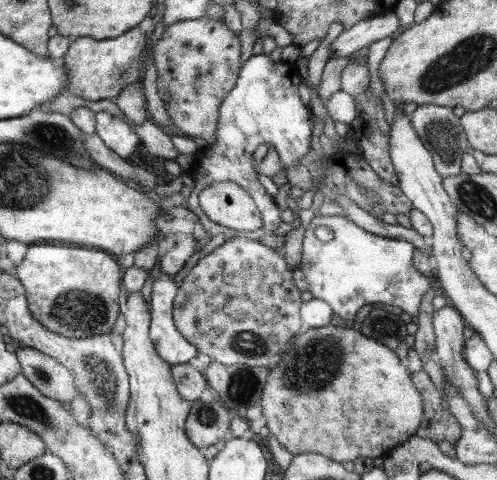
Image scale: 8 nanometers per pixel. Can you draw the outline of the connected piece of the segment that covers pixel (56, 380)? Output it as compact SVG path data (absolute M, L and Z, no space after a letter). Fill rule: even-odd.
M31 347L15 348L22 374L47 398L69 402L77 396L73 374L55 358Z

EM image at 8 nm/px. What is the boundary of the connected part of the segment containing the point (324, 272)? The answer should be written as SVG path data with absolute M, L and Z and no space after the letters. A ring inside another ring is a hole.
M315 215L301 235L301 244L299 269L306 276L307 292L329 305L332 312L343 320L351 320L361 306L377 303L397 306L415 318L423 294L435 287L433 278L421 276L412 265L413 243L373 234L343 215ZM317 226L327 226L333 234L332 239L319 241L313 235Z

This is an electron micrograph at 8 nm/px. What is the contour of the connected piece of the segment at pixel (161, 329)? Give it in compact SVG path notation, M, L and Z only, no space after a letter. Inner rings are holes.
M161 273L152 282L148 337L161 360L167 364L180 365L195 358L197 350L177 332L171 320L171 302L175 299L175 292L177 286L173 282L173 276L169 278L165 273Z

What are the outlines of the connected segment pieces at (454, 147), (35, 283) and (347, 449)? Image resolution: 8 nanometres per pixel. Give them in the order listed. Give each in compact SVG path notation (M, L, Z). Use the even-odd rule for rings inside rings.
M435 104L419 105L409 115L409 119L414 130L417 131L418 137L433 155L433 164L438 173L443 177L459 173L461 156L465 152L469 152L469 142L467 142L459 119L453 115L452 108Z
M28 245L27 254L13 274L22 283L31 314L47 330L67 338L87 338L107 332L117 316L119 268L107 253L95 249Z
M325 326L325 328L317 328L317 330L315 328L307 328L305 331L296 334L295 338L291 339L291 342L291 349L289 347L289 350L284 350L279 354L280 358L269 367L259 406L261 414L266 418L265 426L268 428L269 434L275 436L277 442L284 446L292 455L315 452L315 454L326 455L327 458L334 459L338 463L349 462L349 460L352 461L361 456L373 459L385 456L387 450L391 450L393 446L405 442L417 432L418 426L422 422L422 397L417 394L418 389L415 390L411 386L409 372L401 366L401 362L397 360L397 356L389 348L373 342L371 338L365 338L365 336L355 332L355 330L349 330L349 328L341 330L337 326Z

